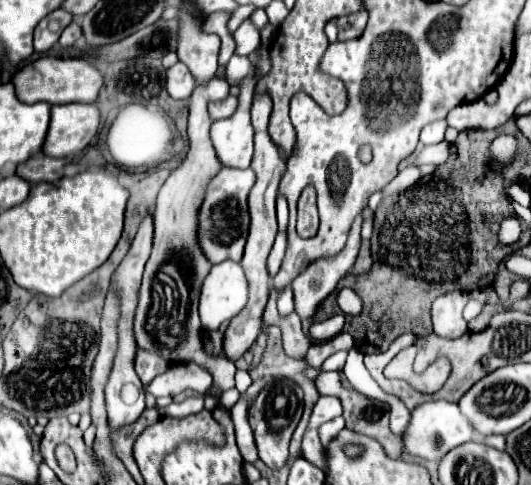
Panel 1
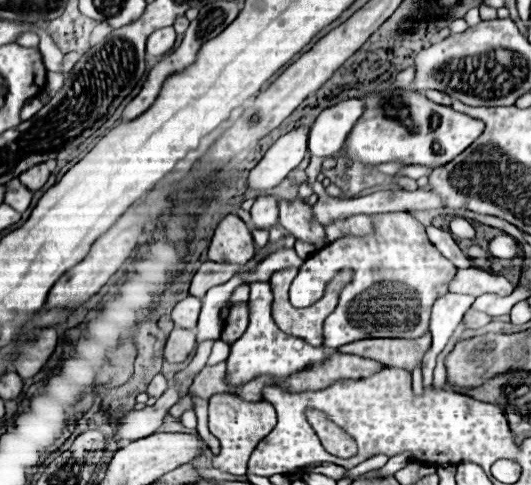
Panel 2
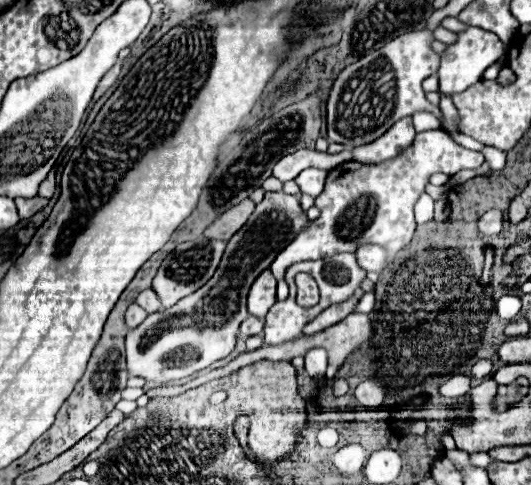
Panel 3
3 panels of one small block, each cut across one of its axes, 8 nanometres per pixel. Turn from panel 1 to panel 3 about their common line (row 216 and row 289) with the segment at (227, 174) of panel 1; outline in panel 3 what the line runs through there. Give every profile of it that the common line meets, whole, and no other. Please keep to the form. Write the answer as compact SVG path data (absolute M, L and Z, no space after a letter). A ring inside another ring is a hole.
M266 192L264 200L256 204L256 210L246 226L230 238L216 274L198 292L184 296L178 304L164 312L150 314L138 328L128 332L128 374L154 382L156 386L164 386L184 380L226 358L236 346L242 320L248 318L246 296L252 282L260 276L260 272L270 268L278 252L282 252L282 248L286 248L286 244L290 244L290 240L294 240L306 224L310 224L310 220L300 208L296 196Z

